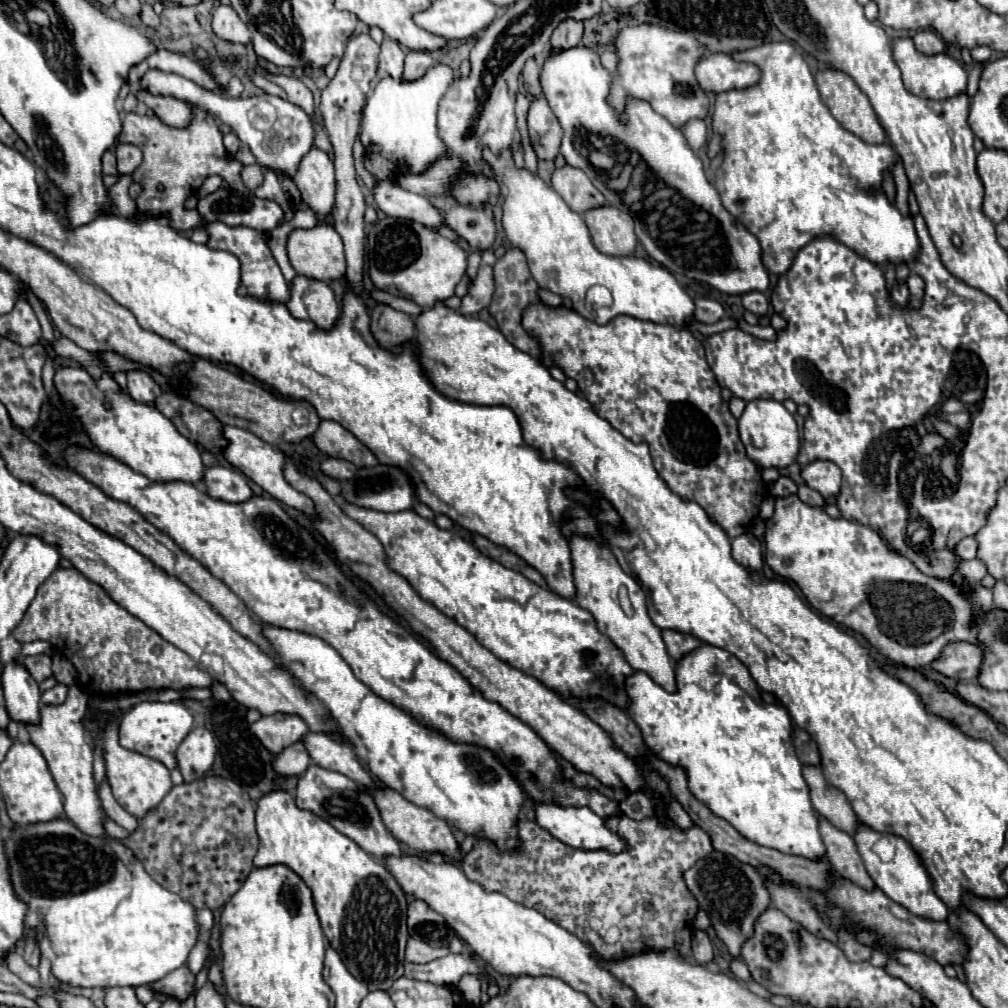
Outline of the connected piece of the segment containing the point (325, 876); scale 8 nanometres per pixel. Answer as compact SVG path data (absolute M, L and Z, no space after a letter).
M270 792L260 798L256 808L256 828L258 828L258 854L254 858L254 868L266 868L274 864L284 864L296 872L306 886L312 890L314 906L328 938L330 948L338 952L348 972L366 984L368 990L388 990L394 980L404 974L404 946L408 940L406 930L406 894L390 872L374 860L370 854L360 850L360 846L338 832L334 826L318 818L308 810L300 810L288 792Z

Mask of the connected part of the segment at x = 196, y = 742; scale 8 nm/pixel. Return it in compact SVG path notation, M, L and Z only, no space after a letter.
M192 728L188 736L180 742L176 750L176 758L184 782L202 778L212 768L216 758L214 736L206 728Z

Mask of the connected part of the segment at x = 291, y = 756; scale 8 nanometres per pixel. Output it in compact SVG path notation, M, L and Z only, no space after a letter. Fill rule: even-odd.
M300 742L284 748L284 752L280 752L272 762L272 768L280 776L300 776L308 766L310 766L310 756Z

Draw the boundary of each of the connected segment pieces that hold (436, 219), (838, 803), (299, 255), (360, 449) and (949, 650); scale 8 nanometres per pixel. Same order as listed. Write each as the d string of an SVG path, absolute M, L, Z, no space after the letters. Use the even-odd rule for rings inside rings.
M386 180L378 182L374 188L374 200L386 216L414 220L432 230L444 226L440 210L434 204L430 204L430 200L400 188L396 182L386 182Z
M802 764L802 776L810 788L810 802L818 814L822 814L828 822L832 822L836 828L854 834L856 830L856 814L852 806L848 804L846 796L840 790L834 790L826 778L822 776L822 770L818 766Z
M322 224L322 226L310 228L310 230L302 230L302 228L292 230L292 234L288 236L288 258L298 274L314 278L314 280L330 282L330 280L338 280L346 274L342 238L330 224Z
M322 420L318 430L312 434L312 442L316 448L332 458L344 458L354 462L356 466L374 466L376 456L342 424L334 420Z
M952 642L944 648L942 656L936 662L932 662L932 668L954 680L974 682L980 674L982 660L984 660L982 648L966 642Z

